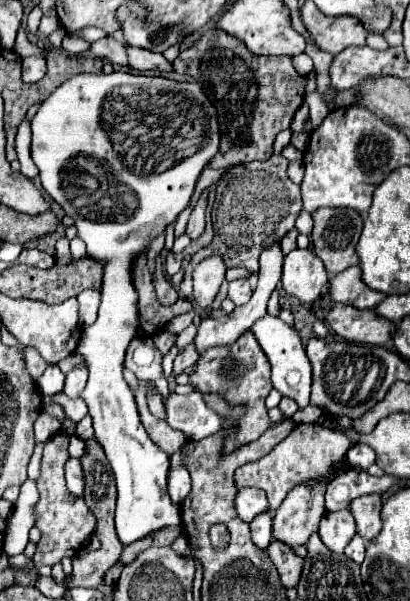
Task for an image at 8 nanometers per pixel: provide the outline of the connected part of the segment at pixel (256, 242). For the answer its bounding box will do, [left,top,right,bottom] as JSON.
[191,155,303,273]

